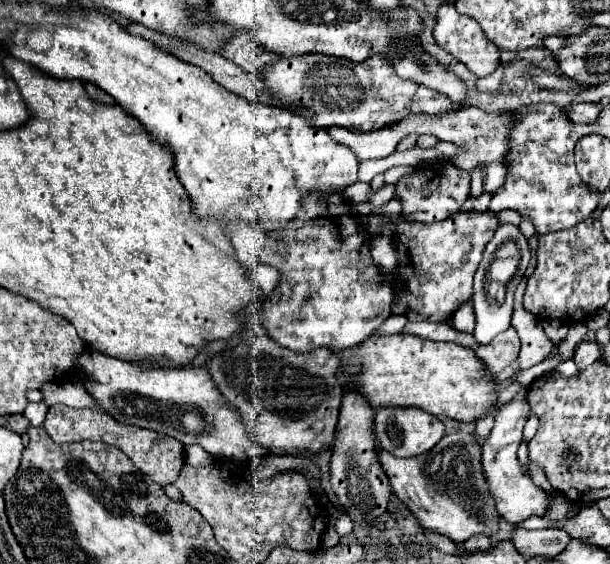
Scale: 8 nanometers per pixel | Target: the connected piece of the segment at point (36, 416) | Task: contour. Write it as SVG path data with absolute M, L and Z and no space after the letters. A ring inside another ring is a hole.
M40 402L40 404L28 404L26 410L24 410L24 414L26 414L26 418L30 420L32 426L42 426L46 412L48 412L48 406L44 402Z

